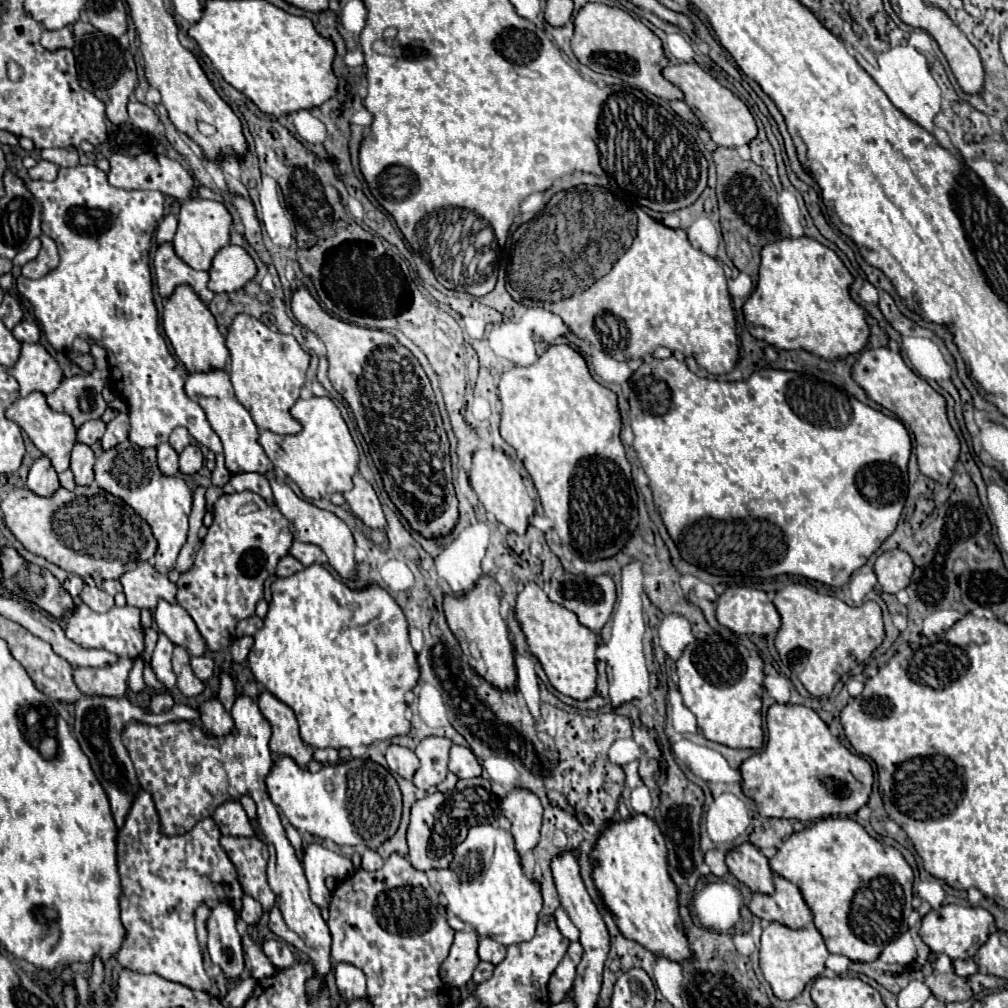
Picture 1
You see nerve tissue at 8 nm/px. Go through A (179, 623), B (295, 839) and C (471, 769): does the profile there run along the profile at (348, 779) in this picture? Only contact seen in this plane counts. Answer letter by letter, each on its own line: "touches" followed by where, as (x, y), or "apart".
A: apart
B: touches (291, 824)
C: apart

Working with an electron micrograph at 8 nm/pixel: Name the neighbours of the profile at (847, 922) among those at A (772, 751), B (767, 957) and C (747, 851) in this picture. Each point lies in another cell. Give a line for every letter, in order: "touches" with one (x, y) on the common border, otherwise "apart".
A: touches (832, 816)
B: touches (823, 938)
C: touches (770, 867)

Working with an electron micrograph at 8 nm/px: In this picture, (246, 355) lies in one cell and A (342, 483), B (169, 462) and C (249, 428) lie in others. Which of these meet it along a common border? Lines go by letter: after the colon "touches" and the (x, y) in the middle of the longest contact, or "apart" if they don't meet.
A: touches (293, 417)
B: apart
C: touches (239, 401)

